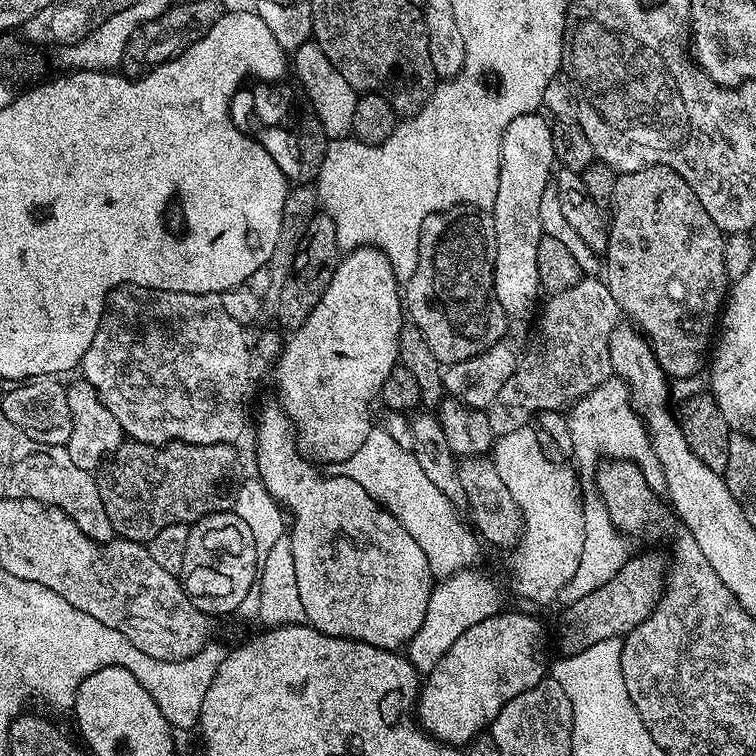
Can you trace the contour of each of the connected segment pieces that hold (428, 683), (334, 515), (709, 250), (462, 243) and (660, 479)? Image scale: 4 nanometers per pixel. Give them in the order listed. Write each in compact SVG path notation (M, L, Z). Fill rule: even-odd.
M501 610L496 615L470 626L446 650L446 654L434 666L432 672L423 677L420 689L420 699L416 701L415 715L418 723L429 736L442 744L453 746L467 746L472 739L481 735L491 725L492 720L502 710L510 698L518 698L530 686L538 686L540 680L545 679L550 668L550 656L544 651L547 650L550 640L544 637L544 628L532 616L524 612L507 612Z
M279 403L268 404L256 420L256 471L276 503L290 514L290 542L294 546L294 574L298 577L298 595L302 597L304 619L322 634L361 640L376 648L403 649L418 634L434 577L426 554L402 530L398 518L389 514L358 482L333 474L323 476L307 455L296 452L298 433Z
M655 164L617 175L610 205L606 283L621 313L633 320L629 321L652 347L652 353L658 358L664 375L673 381L688 380L698 375L700 367L703 364L705 367L709 359L714 329L730 288L726 263L723 262L725 237L714 218L702 210L698 194L694 194L694 190L690 190L688 183L674 170Z
M456 206L451 210L432 212L422 222L416 244L418 270L414 270L414 274L407 277L402 300L406 305L406 316L411 327L422 330L422 338L426 338L430 354L438 358L441 366L474 358L505 339L504 331L510 325L510 317L502 302L498 302L498 294L494 290L495 257L496 231L487 211L471 206Z
M615 374L609 376L606 382L602 382L602 386L598 386L593 392L577 400L571 405L567 417L572 443L570 455L576 459L575 467L578 469L581 485L591 485L596 479L596 470L602 461L611 458L629 460L632 464L637 464L643 470L646 482L653 490L664 488L664 475L652 449L648 431L644 429L644 421L632 407L628 386L619 376Z

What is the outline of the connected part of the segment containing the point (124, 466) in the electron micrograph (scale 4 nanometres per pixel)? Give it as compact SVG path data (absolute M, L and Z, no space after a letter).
M128 440L103 465L98 476L102 503L115 535L147 542L174 523L193 525L215 512L230 512L240 474L240 456L230 444L143 444Z

